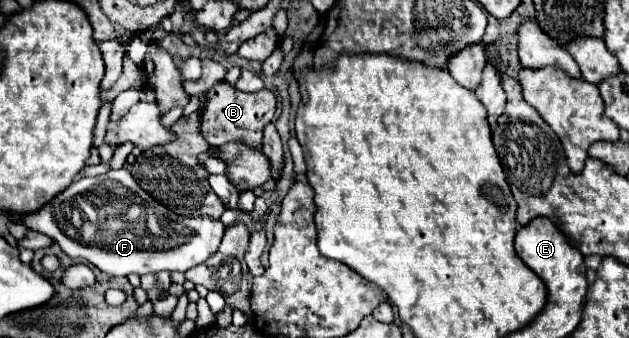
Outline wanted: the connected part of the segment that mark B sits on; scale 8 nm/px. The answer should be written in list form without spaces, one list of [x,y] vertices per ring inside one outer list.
[[[219,82],[207,94],[207,104],[201,112],[201,134],[211,146],[221,146],[227,142],[243,142],[253,150],[261,150],[263,128],[275,118],[275,94],[267,88],[261,92],[241,92],[227,82]]]

